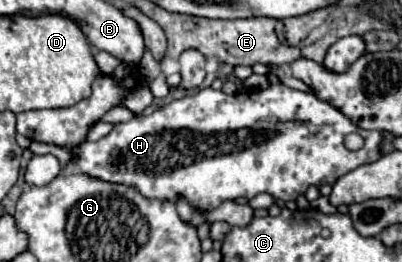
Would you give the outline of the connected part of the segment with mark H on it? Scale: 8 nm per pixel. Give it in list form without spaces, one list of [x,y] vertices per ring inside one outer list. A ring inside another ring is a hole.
[[[275,83],[269,89],[245,89],[245,93],[237,95],[225,95],[223,91],[215,89],[201,89],[195,95],[155,109],[151,115],[133,117],[127,123],[113,125],[111,133],[95,143],[83,143],[77,149],[69,149],[31,141],[29,149],[35,155],[55,155],[61,163],[61,171],[65,171],[69,165],[77,165],[79,171],[89,177],[129,185],[145,199],[175,203],[179,197],[185,197],[191,207],[201,205],[201,209],[215,209],[227,199],[253,199],[259,193],[269,193],[275,199],[291,201],[299,193],[305,193],[309,185],[333,185],[337,177],[353,171],[363,163],[375,161],[379,157],[379,141],[381,131],[359,129],[341,111],[317,99],[313,93],[295,91],[287,85]],[[353,131],[365,139],[365,145],[359,151],[349,151],[343,145],[345,135]]]

